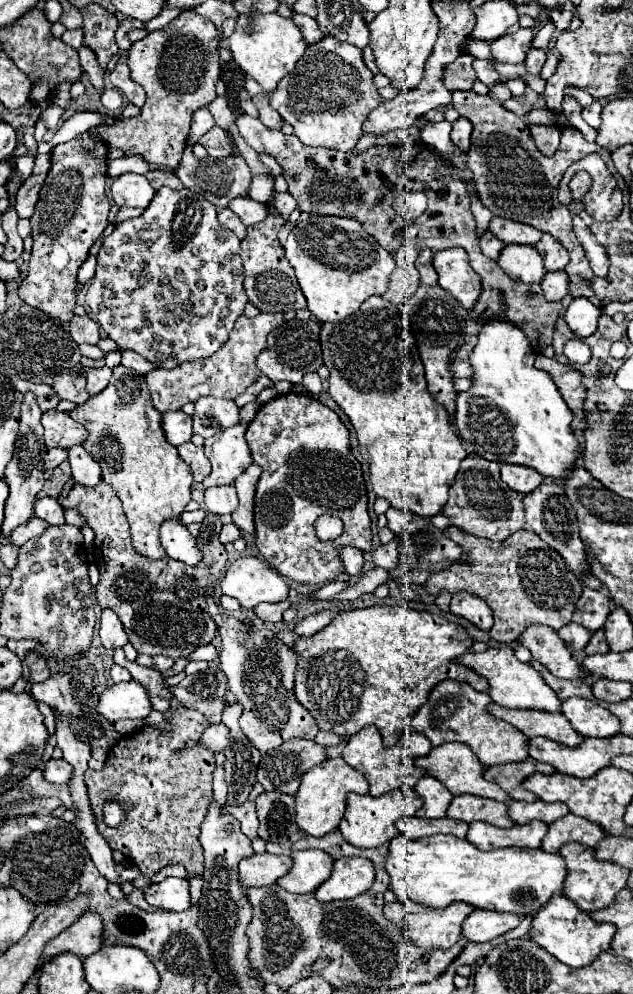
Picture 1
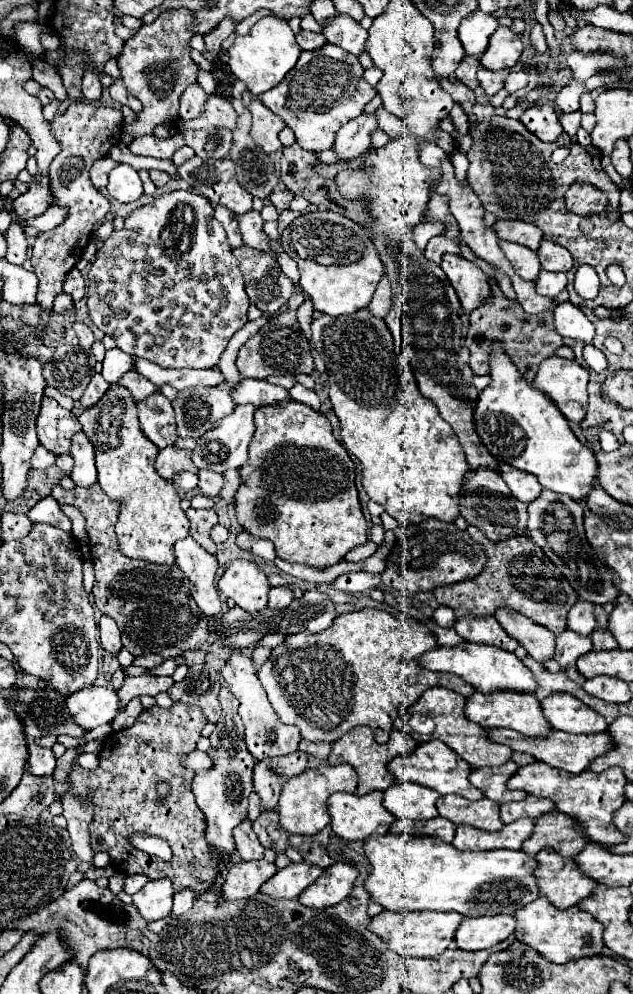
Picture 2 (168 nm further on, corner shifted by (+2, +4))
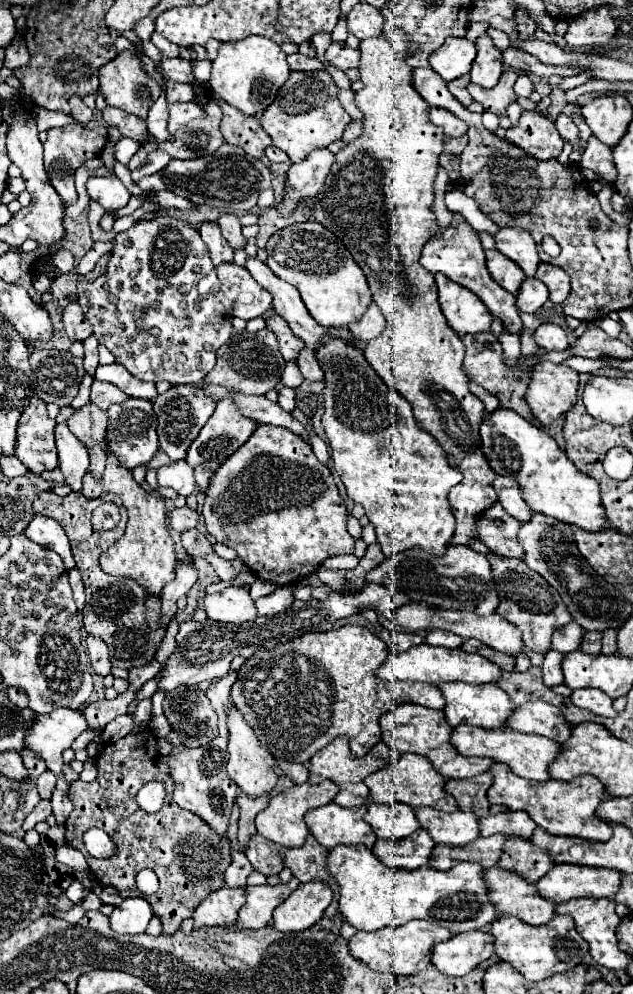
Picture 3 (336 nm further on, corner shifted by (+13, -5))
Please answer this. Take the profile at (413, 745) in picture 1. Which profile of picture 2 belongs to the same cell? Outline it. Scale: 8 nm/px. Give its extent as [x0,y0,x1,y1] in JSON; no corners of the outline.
[329,726,419,794]

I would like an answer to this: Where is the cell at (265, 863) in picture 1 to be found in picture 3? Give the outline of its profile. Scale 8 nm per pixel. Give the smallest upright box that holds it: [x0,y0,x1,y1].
[192,887,244,929]

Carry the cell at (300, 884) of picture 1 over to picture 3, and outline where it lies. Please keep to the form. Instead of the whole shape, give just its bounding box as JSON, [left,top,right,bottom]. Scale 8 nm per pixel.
[238,877,300,929]

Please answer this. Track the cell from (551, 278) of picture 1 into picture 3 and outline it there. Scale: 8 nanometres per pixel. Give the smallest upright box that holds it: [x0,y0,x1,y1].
[516,279,548,313]

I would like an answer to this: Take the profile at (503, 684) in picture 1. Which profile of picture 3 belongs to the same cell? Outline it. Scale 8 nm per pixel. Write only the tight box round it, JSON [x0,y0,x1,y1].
[374,643,500,685]

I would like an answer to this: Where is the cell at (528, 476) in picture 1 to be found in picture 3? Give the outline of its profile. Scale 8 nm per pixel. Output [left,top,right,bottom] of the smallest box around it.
[494,475,532,521]

